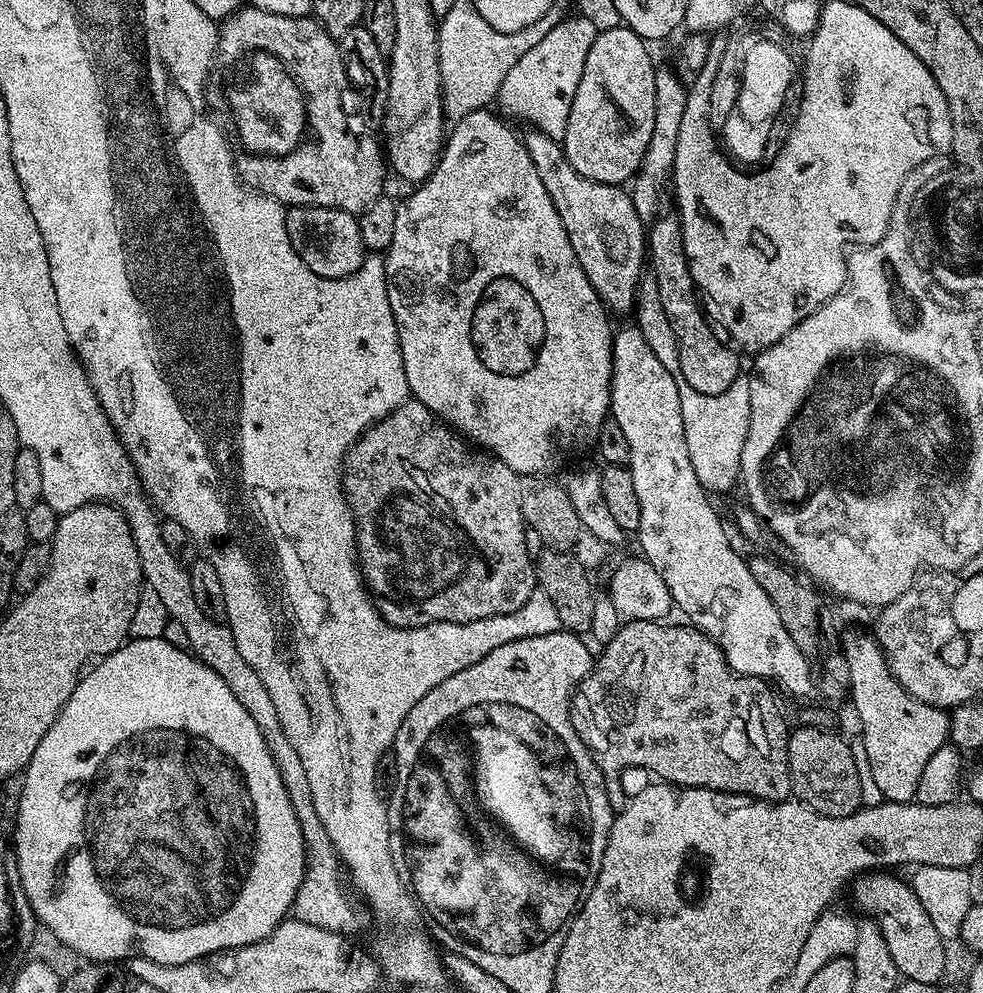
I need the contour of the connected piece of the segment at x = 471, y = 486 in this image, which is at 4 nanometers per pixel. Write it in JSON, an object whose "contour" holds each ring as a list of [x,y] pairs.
{"contour":[[[409,398],[399,404],[386,418],[382,418],[365,430],[348,455],[344,457],[342,479],[344,494],[352,508],[358,508],[360,520],[360,542],[362,542],[362,558],[366,562],[366,572],[372,584],[388,584],[388,600],[392,606],[386,606],[380,612],[384,620],[396,628],[421,628],[428,625],[430,620],[438,618],[452,618],[457,624],[460,620],[471,620],[472,617],[485,616],[491,612],[505,612],[516,608],[517,605],[526,605],[526,598],[538,591],[536,567],[533,557],[528,557],[528,536],[523,520],[522,507],[519,505],[519,482],[517,476],[506,462],[497,460],[495,456],[485,453],[483,456],[474,456],[462,447],[464,440],[449,425],[443,423],[440,417],[434,415],[425,404],[414,398]]]}

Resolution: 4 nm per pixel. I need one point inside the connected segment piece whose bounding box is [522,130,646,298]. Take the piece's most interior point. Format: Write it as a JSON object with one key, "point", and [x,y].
{"point":[609,238]}

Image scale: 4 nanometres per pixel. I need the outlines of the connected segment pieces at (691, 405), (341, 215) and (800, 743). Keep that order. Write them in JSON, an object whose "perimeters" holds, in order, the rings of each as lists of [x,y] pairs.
{"perimeters":[[[[737,378],[722,394],[707,396],[698,394],[694,386],[678,383],[678,398],[682,402],[682,422],[686,430],[686,450],[690,450],[690,462],[698,482],[705,492],[728,492],[737,487],[741,479],[740,459],[742,446],[750,426],[750,390],[748,380]]],[[[293,205],[286,210],[287,234],[295,252],[320,277],[339,280],[360,268],[366,249],[360,234],[359,219],[351,212],[330,207]]],[[[796,726],[788,733],[788,769],[792,775],[791,795],[801,804],[827,816],[857,812],[860,803],[858,766],[854,766],[852,745],[835,736],[835,731]]]]}

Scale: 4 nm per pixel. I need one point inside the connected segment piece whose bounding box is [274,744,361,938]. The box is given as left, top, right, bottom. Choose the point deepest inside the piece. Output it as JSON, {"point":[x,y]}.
{"point":[318,902]}

